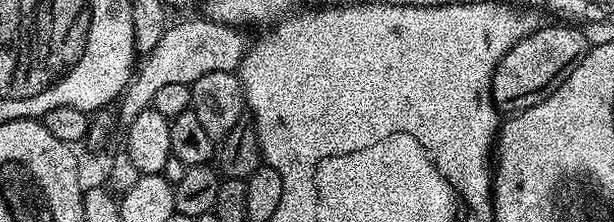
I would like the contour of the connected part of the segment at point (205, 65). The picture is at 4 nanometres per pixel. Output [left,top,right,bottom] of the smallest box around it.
[117,18,248,128]

